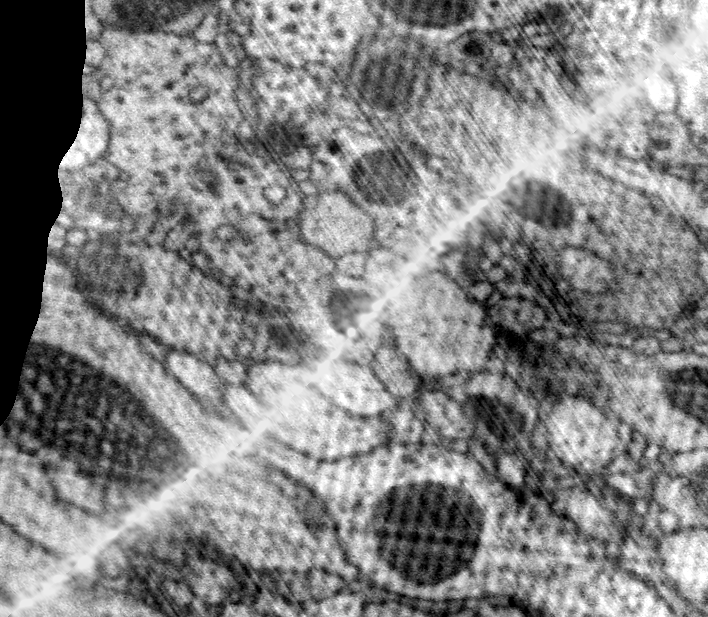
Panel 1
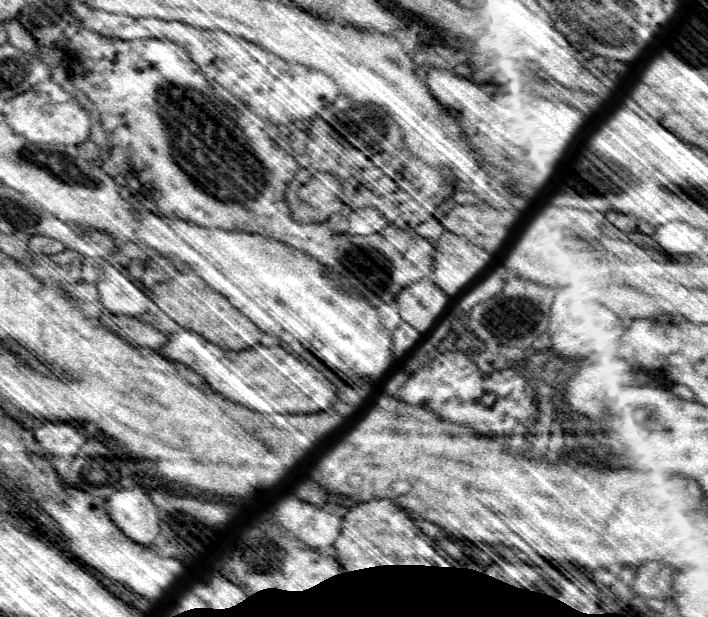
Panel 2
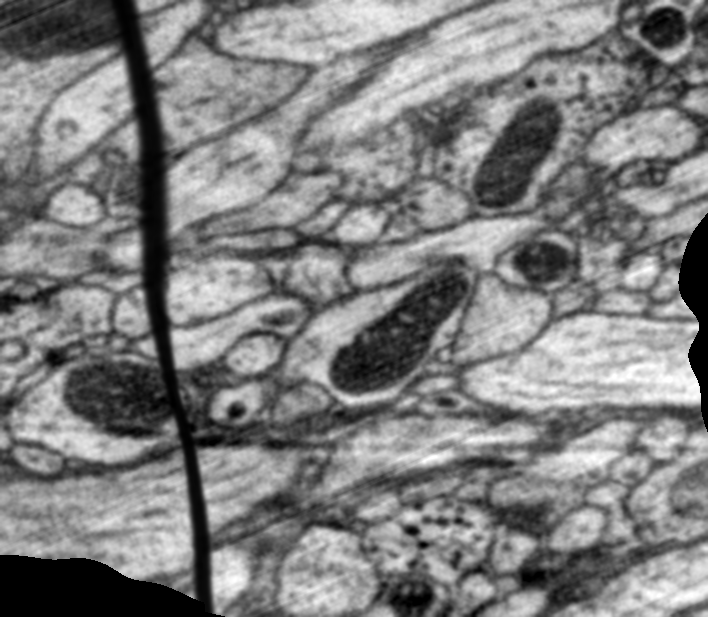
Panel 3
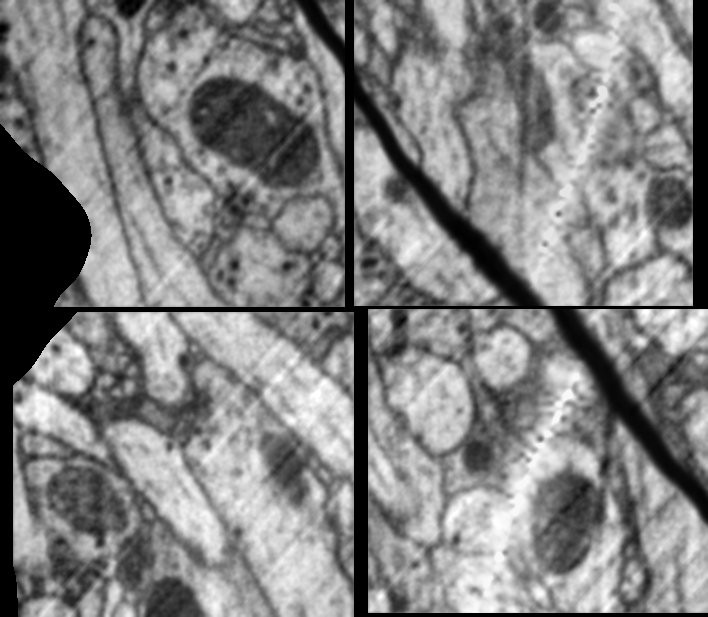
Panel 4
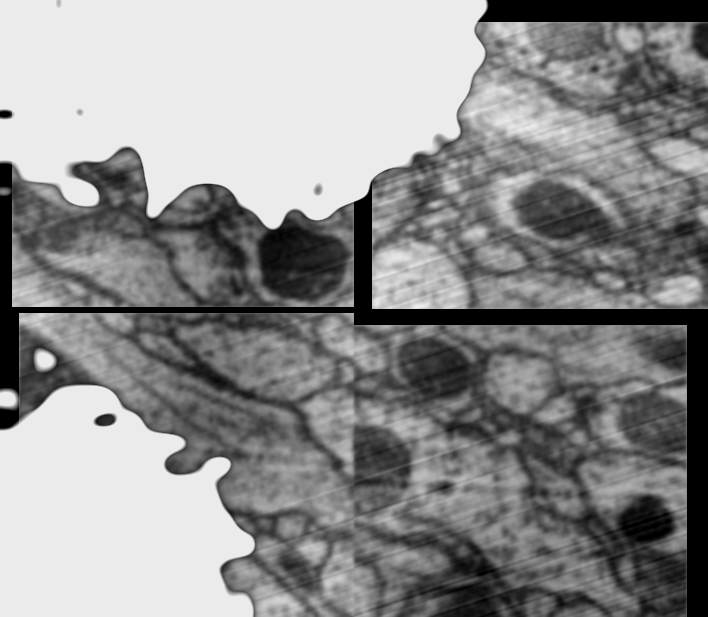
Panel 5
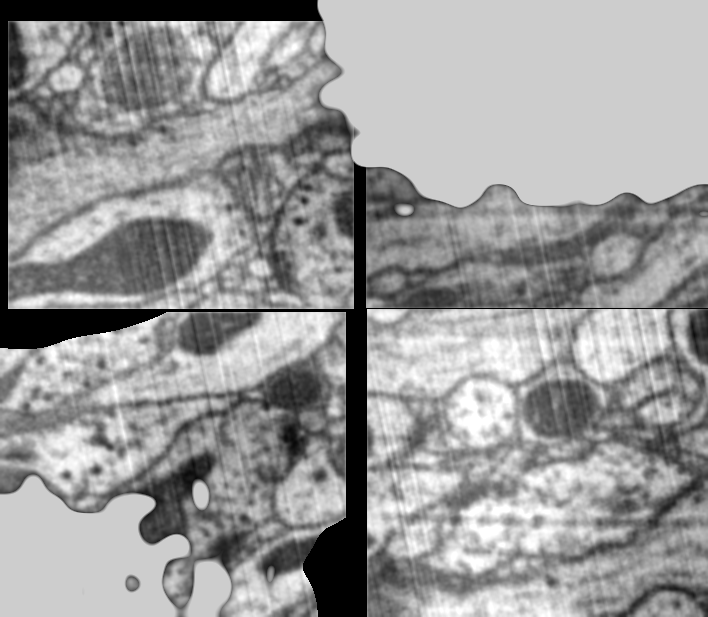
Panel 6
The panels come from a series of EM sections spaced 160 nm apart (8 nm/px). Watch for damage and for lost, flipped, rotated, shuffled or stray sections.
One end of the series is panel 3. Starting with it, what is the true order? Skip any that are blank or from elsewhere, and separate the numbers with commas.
3, 4, 2, 6, 5, 1

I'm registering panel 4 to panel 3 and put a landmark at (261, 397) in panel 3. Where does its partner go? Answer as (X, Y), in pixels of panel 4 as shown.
(562, 361)

